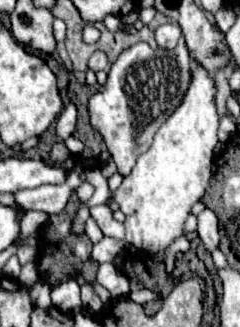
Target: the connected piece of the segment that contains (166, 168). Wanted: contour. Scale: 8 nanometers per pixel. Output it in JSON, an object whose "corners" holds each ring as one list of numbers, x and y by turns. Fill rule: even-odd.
{"corners":[[192,62,192,78,182,104,170,114,170,118,154,134,154,142,148,152,138,156,130,176,124,178,118,190,108,188,108,180,98,168,86,170,86,180,96,188,86,206,116,202,126,214,126,248,132,252,150,252,156,260,164,260,164,248,184,234,184,220,190,208,204,196,212,178,212,158,218,146,218,122,216,110,216,82,202,64]]}

